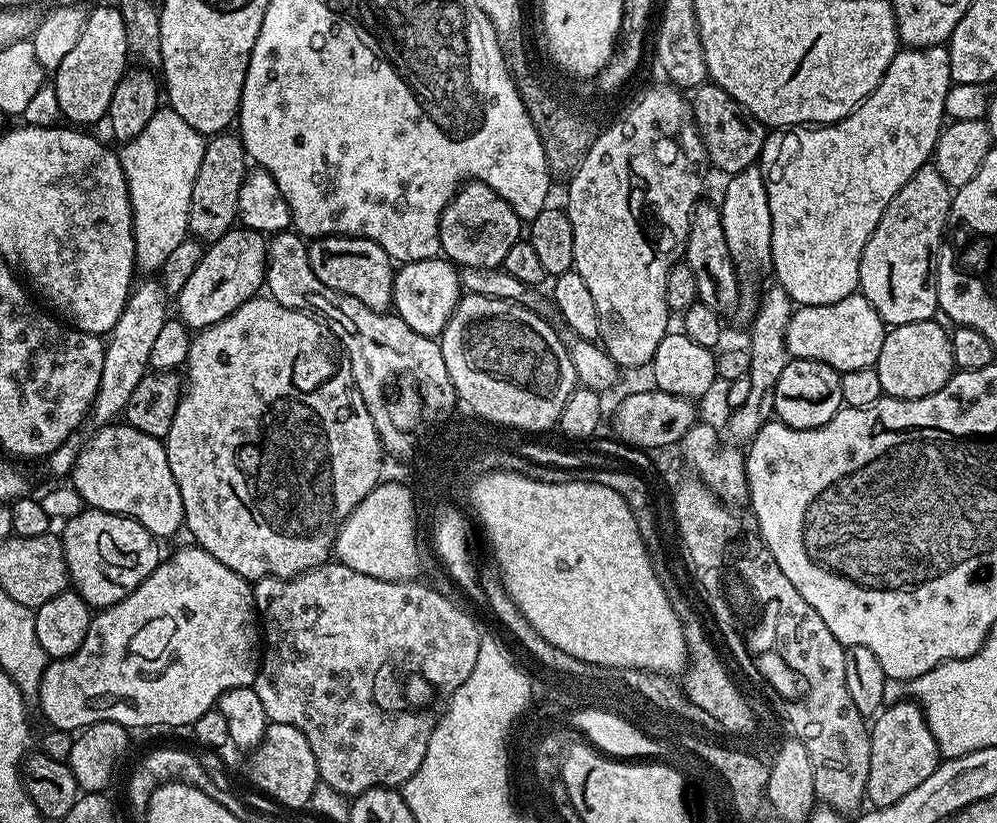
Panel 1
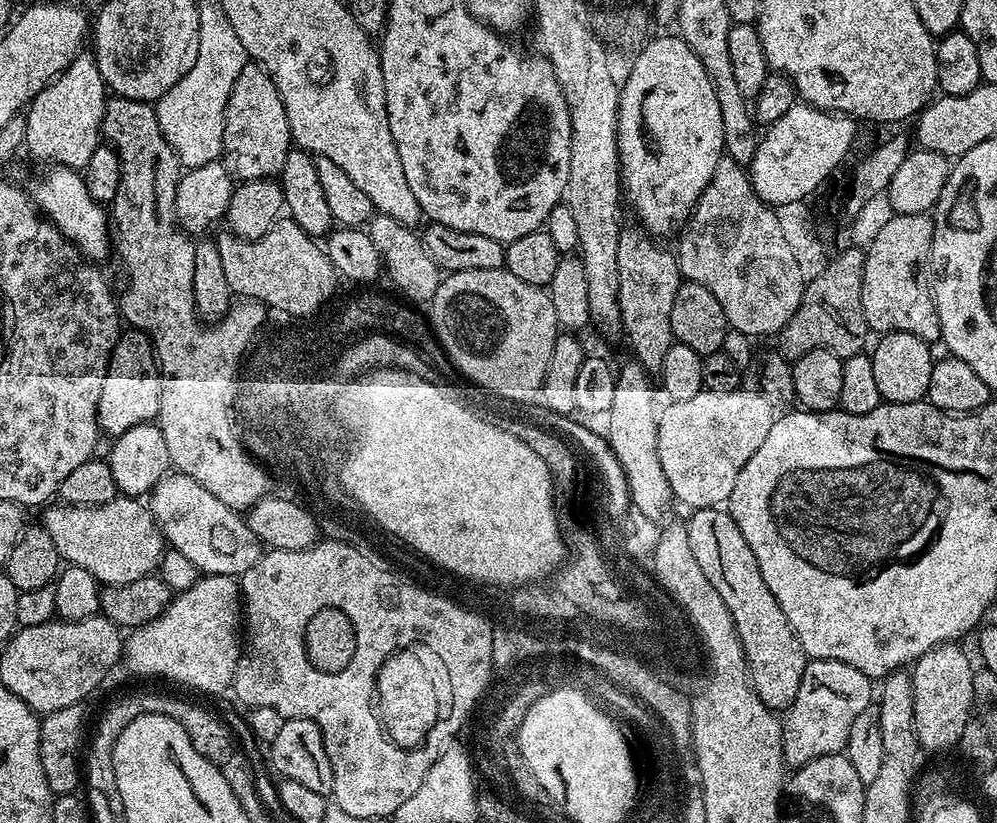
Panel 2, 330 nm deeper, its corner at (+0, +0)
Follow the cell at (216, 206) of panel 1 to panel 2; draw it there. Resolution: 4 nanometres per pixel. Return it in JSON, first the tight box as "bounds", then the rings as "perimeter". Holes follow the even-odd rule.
{"bounds":[223,62,293,181],"perimeter":[[[255,62],[242,66],[242,74],[234,82],[234,90],[224,107],[223,163],[237,181],[266,180],[279,177],[286,154],[293,147],[292,131],[286,118],[278,86],[266,69]]]}

